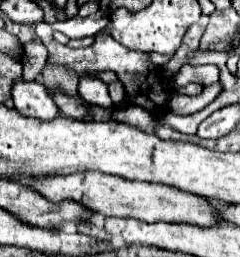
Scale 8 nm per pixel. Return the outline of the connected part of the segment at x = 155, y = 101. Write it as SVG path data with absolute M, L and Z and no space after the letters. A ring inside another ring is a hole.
M41 21L35 25L35 33L37 37L41 39L41 43L47 47L49 51L49 57L47 57L47 63L49 65L61 65L61 67L69 67L73 71L79 73L79 77L95 77L95 73L99 71L113 71L125 91L127 91L127 101L131 105L137 105L139 107L145 107L147 111L151 113L161 113L163 111L163 105L165 105L165 99L169 97L169 91L163 91L163 87L157 87L159 85L159 77L157 77L157 67L149 63L149 57L147 53L141 53L141 51L131 51L127 47L123 47L121 43L117 43L115 39L111 39L111 35L95 35L95 43L87 49L69 49L67 45L61 45L53 39L53 25ZM141 77L147 81L147 86L143 86L143 82L137 81L137 78L141 80ZM141 87L144 91L141 93Z

